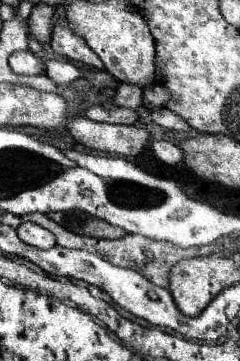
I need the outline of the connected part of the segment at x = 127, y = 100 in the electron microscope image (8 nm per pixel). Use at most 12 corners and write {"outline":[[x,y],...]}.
{"outline":[[121,83],[113,103],[137,109],[143,103],[139,85]]}

